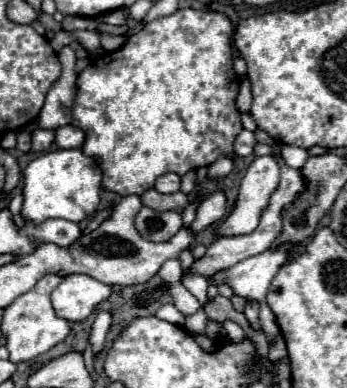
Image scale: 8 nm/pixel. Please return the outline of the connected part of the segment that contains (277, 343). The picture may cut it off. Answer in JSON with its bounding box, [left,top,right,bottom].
[268,332,288,363]

